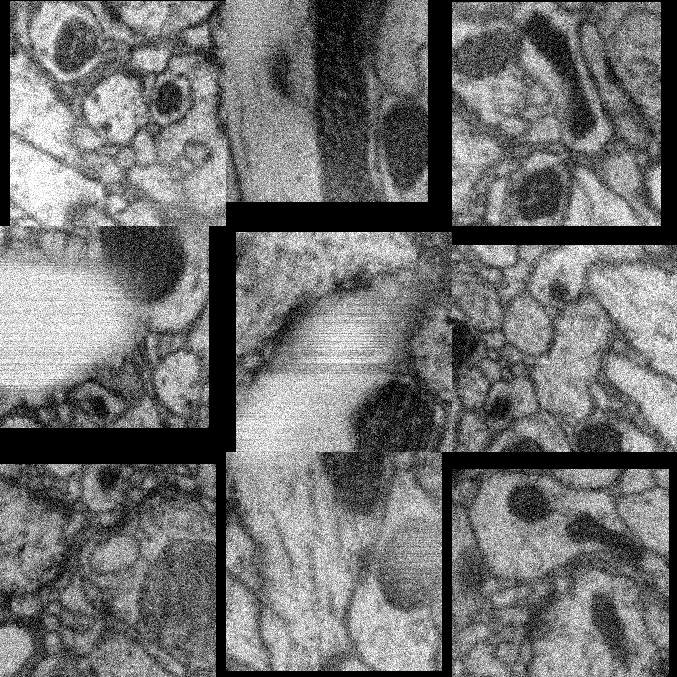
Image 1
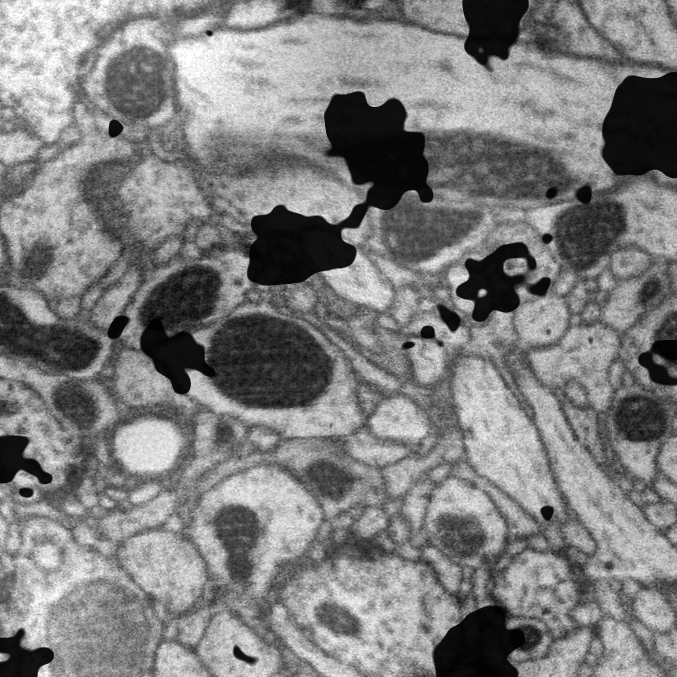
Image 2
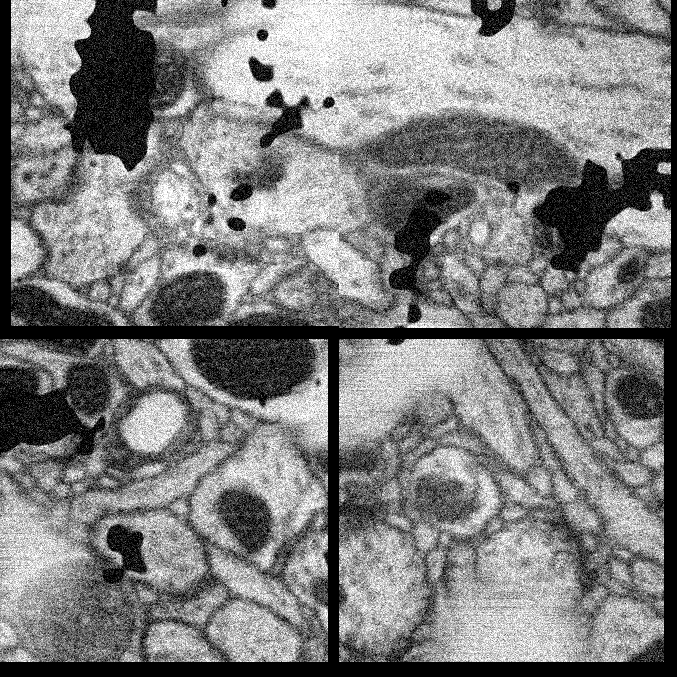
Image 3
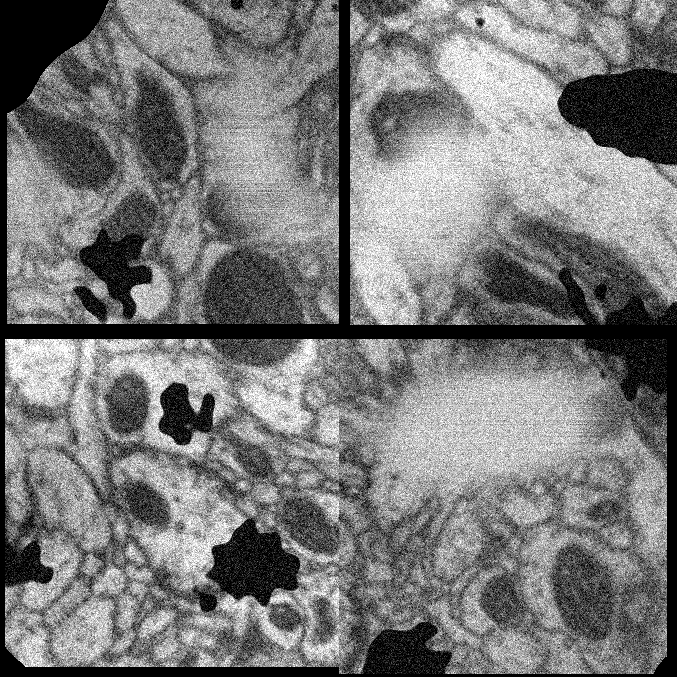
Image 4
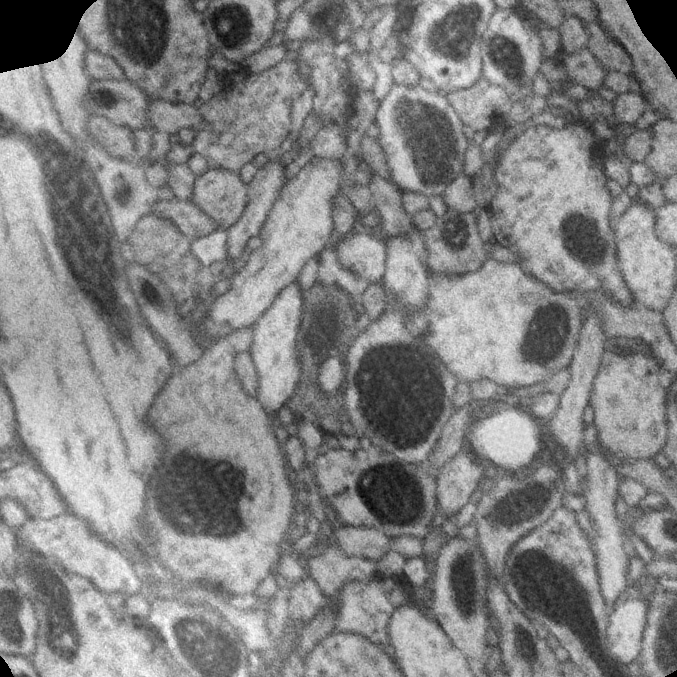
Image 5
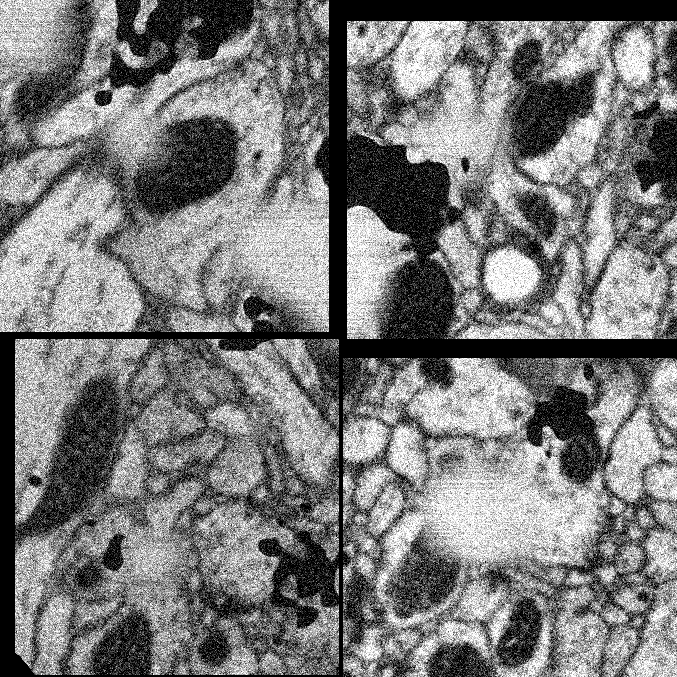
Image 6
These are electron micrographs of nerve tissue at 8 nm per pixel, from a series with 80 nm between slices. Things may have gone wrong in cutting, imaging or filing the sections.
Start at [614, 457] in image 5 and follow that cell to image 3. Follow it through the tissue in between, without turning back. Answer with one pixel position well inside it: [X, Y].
[155, 548]

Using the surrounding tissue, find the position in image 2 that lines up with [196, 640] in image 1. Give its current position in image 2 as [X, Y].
[140, 632]

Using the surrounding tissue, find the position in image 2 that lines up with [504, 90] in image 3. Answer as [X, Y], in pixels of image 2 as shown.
[509, 110]

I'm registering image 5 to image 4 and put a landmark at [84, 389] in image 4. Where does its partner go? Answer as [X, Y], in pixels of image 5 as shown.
[591, 348]

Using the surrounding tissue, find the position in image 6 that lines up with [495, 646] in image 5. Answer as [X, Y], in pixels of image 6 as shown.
[500, 50]

